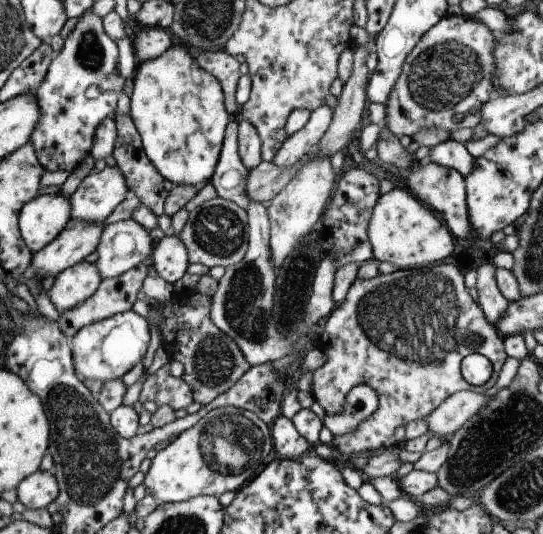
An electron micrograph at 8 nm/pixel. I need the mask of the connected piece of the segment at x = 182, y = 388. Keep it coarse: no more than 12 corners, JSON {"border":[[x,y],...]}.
{"border":[[168,364],[147,375],[138,401],[149,414],[163,405],[185,409],[193,401]]}

